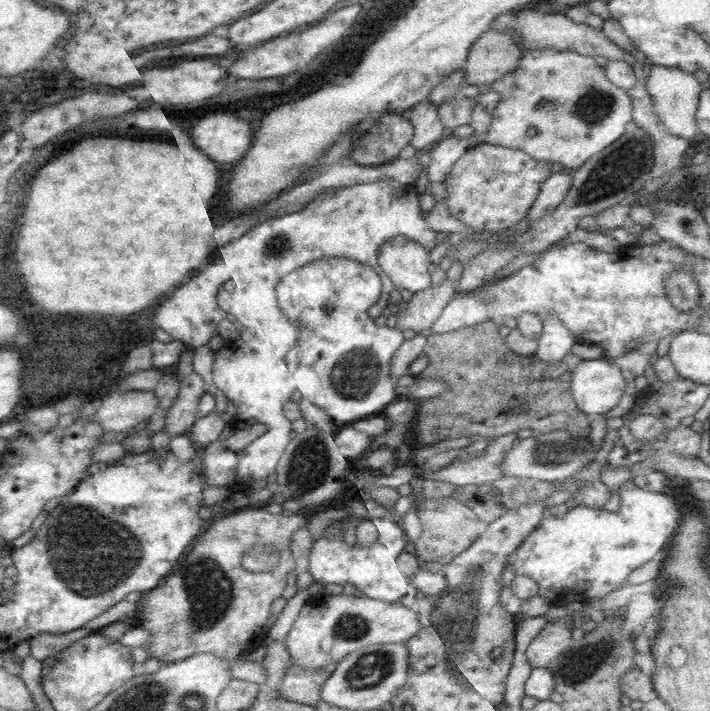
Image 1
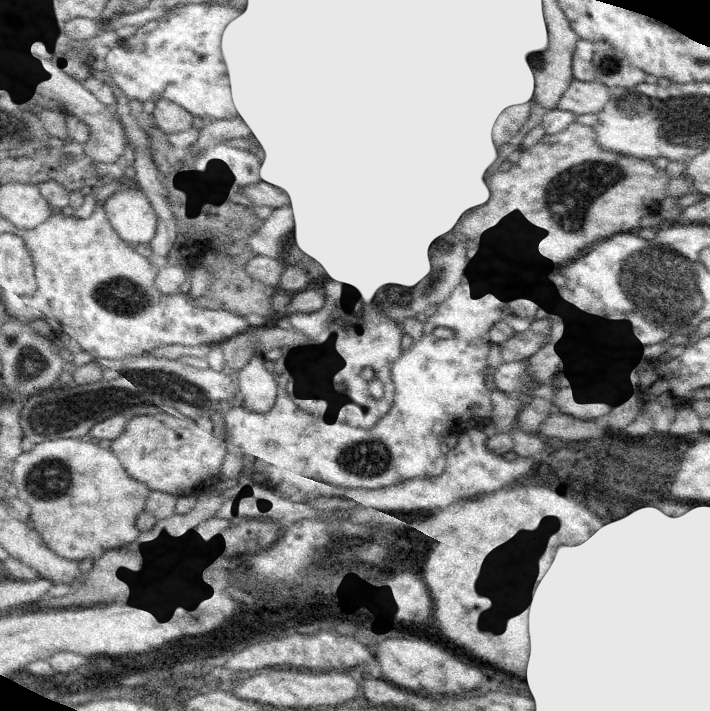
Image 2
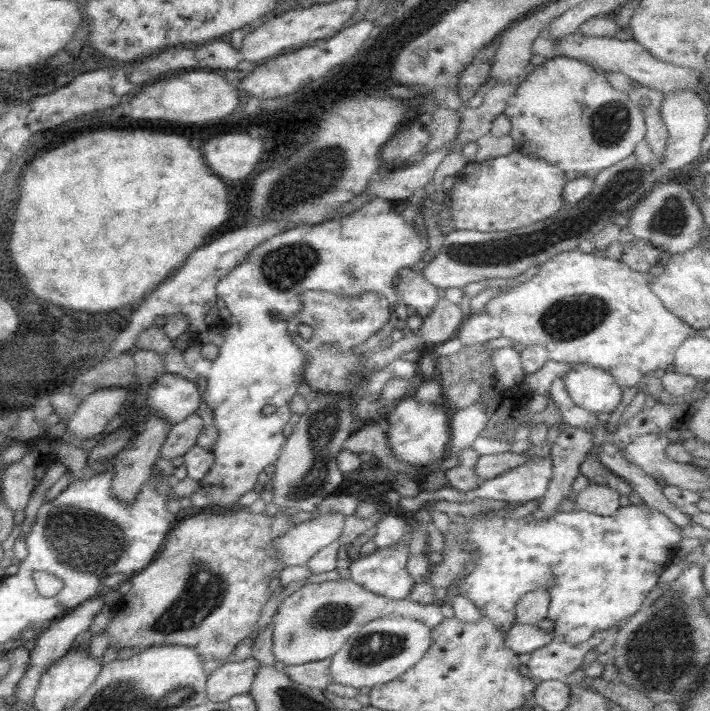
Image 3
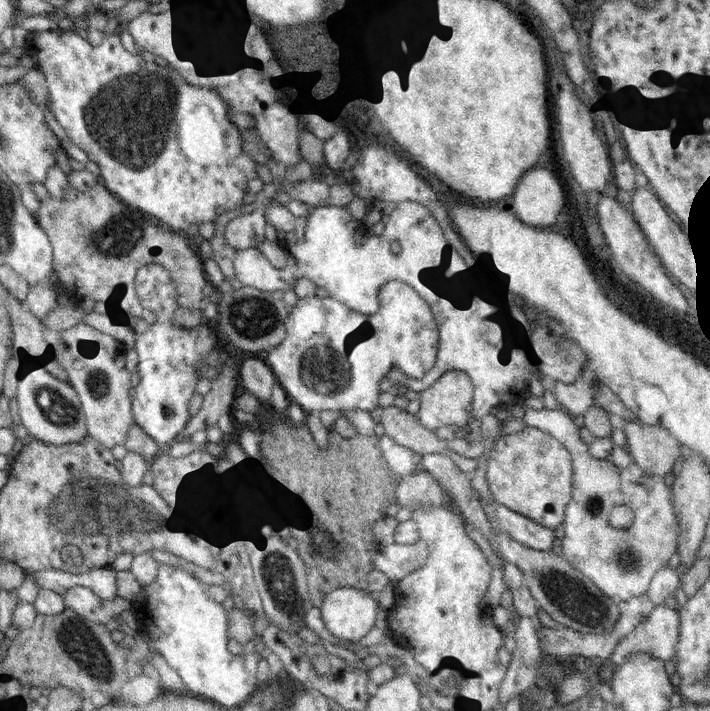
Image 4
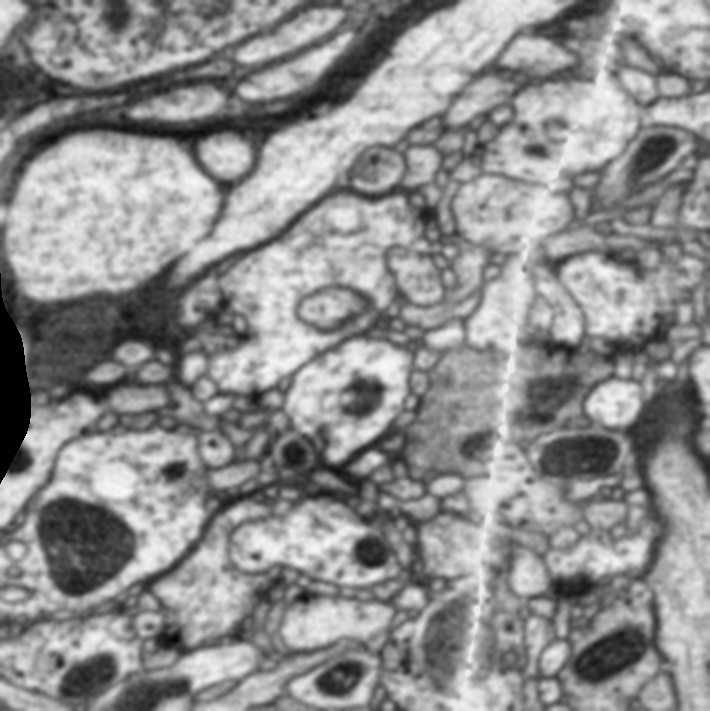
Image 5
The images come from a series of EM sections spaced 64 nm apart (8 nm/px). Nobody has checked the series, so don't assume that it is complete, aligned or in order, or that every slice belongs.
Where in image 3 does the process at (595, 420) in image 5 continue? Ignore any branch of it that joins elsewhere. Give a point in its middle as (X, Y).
(591, 389)

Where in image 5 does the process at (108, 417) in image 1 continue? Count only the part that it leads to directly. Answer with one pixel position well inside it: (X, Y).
(146, 398)

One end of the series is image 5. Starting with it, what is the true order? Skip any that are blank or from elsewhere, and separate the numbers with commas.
5, 4, 1, 2, 3

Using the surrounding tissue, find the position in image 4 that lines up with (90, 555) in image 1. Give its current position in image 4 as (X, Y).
(127, 117)

